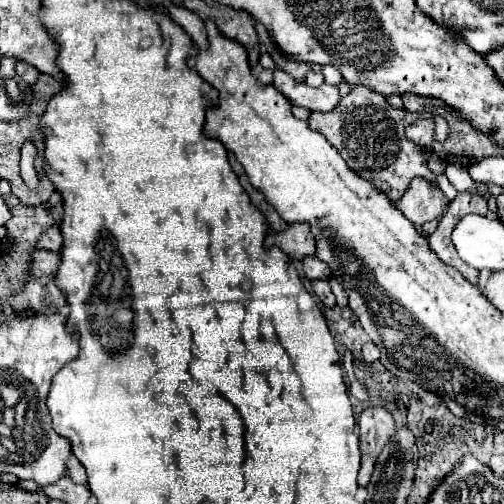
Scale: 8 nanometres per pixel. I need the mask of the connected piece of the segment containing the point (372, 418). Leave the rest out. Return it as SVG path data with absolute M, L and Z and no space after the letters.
M367 408L359 416L359 450L361 450L361 470L357 484L367 486L377 456L383 446L395 434L395 422L391 412L385 408Z

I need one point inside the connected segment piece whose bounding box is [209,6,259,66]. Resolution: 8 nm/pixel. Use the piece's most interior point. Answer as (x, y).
(238, 24)

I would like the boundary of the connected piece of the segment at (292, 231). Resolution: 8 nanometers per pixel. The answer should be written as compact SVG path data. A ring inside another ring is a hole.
M305 222L289 224L289 228L283 232L269 232L265 236L265 246L277 246L295 260L301 260L307 254L315 254L315 240L309 224Z

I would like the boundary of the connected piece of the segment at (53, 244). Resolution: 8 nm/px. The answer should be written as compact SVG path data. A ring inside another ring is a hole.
M51 226L45 234L41 234L37 248L45 248L45 250L55 250L59 252L63 246L63 236L61 236L61 228L59 226Z

